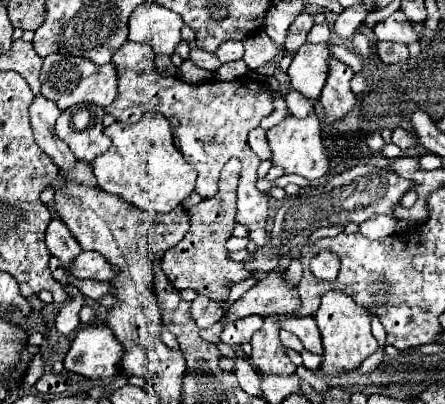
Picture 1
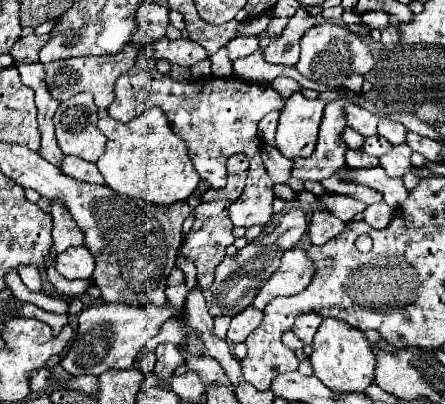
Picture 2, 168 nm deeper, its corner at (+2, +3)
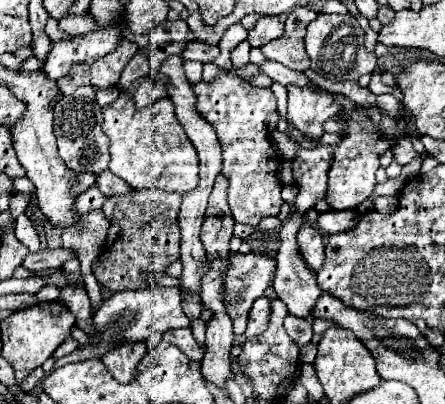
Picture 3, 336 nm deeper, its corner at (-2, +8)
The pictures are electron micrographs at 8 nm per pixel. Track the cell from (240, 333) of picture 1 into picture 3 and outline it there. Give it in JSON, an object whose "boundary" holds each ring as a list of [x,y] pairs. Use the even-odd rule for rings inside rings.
{"boundary":[[[260,296],[254,304],[252,304],[252,310],[248,314],[248,328],[244,332],[246,338],[252,338],[252,336],[258,336],[264,332],[264,328],[268,326],[268,320],[270,320],[270,302],[266,296]]]}

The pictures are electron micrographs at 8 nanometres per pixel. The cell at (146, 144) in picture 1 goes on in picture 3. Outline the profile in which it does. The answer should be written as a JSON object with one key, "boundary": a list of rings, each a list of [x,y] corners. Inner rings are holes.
{"boundary":[[[120,94],[118,100],[104,110],[102,130],[110,138],[108,170],[126,180],[134,190],[160,188],[164,192],[184,194],[198,184],[198,156],[188,140],[182,124],[174,114],[170,98],[156,100],[144,110],[136,110],[132,98]]]}

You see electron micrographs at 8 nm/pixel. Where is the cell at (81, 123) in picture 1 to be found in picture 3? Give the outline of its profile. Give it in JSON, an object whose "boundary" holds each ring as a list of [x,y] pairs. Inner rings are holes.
{"boundary":[[[80,86],[74,94],[64,96],[54,106],[54,134],[58,140],[58,154],[64,164],[74,172],[102,172],[108,168],[110,160],[110,140],[100,128],[102,108],[96,102],[96,92],[92,86]]]}

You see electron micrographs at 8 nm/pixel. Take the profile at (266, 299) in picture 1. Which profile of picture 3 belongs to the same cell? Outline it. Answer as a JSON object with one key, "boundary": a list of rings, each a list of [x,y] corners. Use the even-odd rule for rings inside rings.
{"boundary":[[[304,224],[298,230],[296,240],[298,240],[298,252],[300,252],[302,260],[306,262],[306,266],[312,272],[318,272],[322,268],[322,264],[324,264],[324,242],[322,242],[322,234],[314,226]]]}

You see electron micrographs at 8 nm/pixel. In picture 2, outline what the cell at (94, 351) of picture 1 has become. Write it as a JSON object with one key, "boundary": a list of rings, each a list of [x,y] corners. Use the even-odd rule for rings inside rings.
{"boundary":[[[164,303],[164,307],[156,305],[94,305],[80,313],[80,327],[78,335],[66,353],[66,357],[60,361],[64,371],[70,375],[102,375],[110,369],[130,369],[140,349],[150,341],[152,335],[160,331],[160,327],[174,315],[174,307],[170,303]]]}

